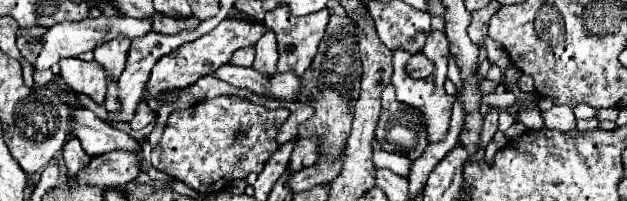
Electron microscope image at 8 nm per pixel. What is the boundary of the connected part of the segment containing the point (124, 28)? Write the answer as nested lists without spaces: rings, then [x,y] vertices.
[[[97,17],[97,19],[83,19],[83,21],[69,21],[69,23],[57,23],[47,29],[43,35],[41,51],[35,59],[35,69],[51,69],[55,63],[59,63],[61,57],[79,57],[85,51],[93,51],[99,43],[113,39],[115,35],[127,35],[129,39],[141,37],[151,31],[149,19],[133,19],[133,17]]]

